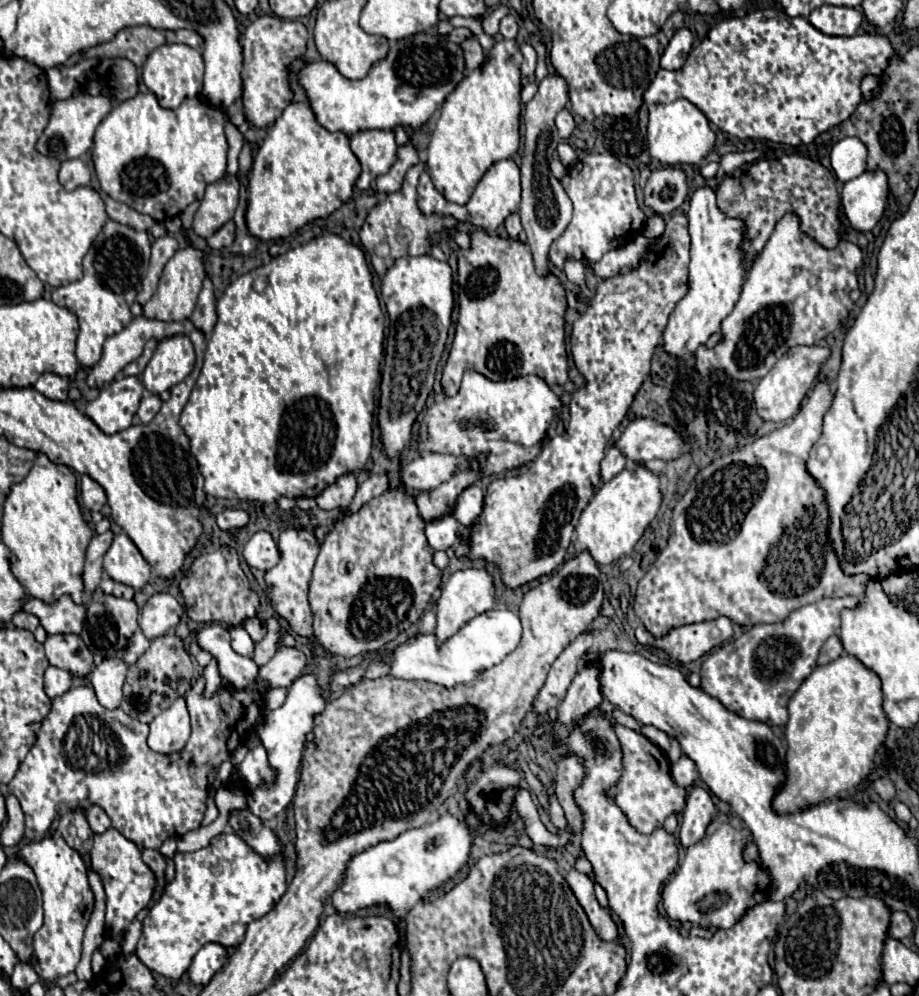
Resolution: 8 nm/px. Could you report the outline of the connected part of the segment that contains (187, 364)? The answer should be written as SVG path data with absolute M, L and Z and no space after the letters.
M174 334L158 342L154 356L150 358L142 382L152 394L162 394L180 384L194 368L196 354L190 336Z

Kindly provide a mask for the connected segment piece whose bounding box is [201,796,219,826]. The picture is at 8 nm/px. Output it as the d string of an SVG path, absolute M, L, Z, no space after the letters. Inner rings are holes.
M208 796L207 801L206 801L206 812L205 812L205 816L201 825L202 826L209 825L218 817L218 815L219 815L219 812L216 807L214 798L211 796Z

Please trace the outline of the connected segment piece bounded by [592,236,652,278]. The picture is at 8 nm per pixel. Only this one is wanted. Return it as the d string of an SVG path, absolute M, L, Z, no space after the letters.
M636 236L626 246L610 250L608 254L604 254L596 264L592 264L592 272L600 278L610 278L614 274L628 272L628 268L634 268L636 260L640 260L640 256L644 256L650 242L652 240L648 240L644 236Z

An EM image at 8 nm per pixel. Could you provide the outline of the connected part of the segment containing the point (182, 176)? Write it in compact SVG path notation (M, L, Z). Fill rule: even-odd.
M140 92L134 98L120 102L100 122L94 134L92 160L102 190L114 200L124 202L134 210L152 216L158 222L178 216L194 200L204 198L206 184L212 184L226 174L226 122L226 112L218 106L212 106L204 98L186 98L176 110L162 108L152 92Z

